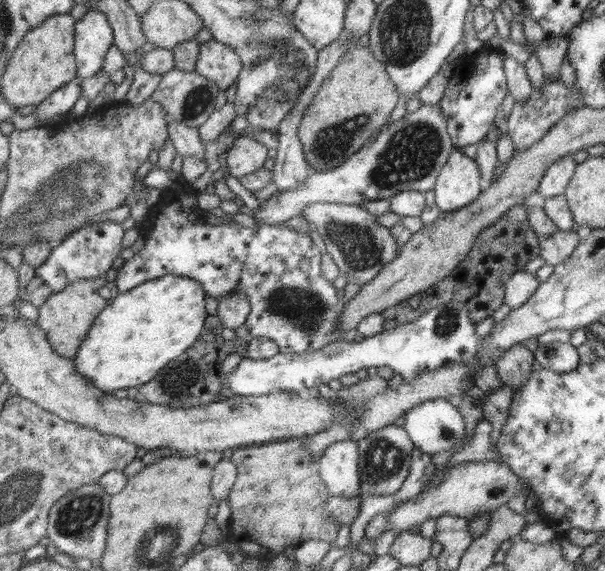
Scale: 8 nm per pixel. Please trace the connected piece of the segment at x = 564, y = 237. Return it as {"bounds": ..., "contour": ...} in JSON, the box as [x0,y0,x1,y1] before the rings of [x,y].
{"bounds":[537,229,578,267],"contour":[[[556,229],[555,234],[537,238],[537,243],[539,243],[537,257],[543,259],[545,265],[553,267],[569,258],[569,255],[577,246],[578,237],[571,230]]]}

